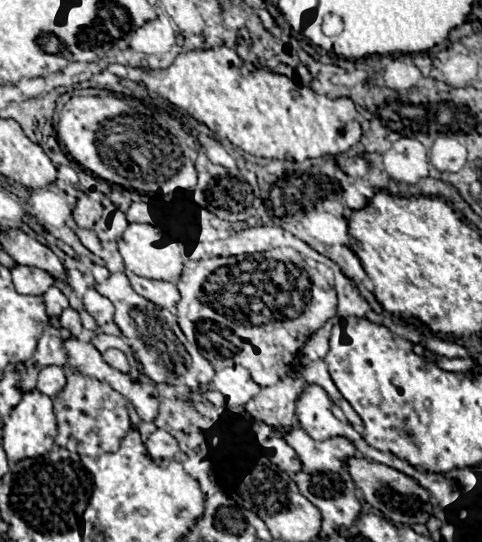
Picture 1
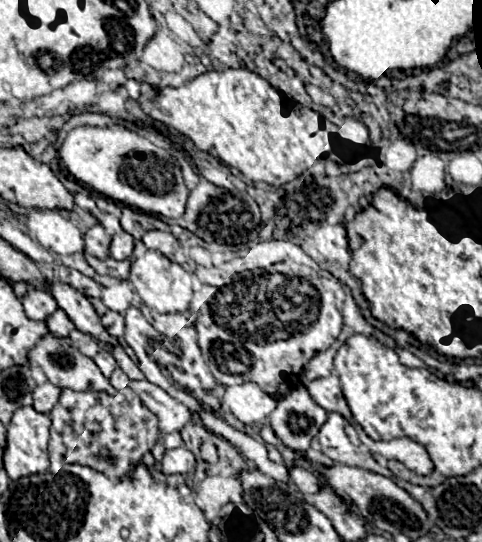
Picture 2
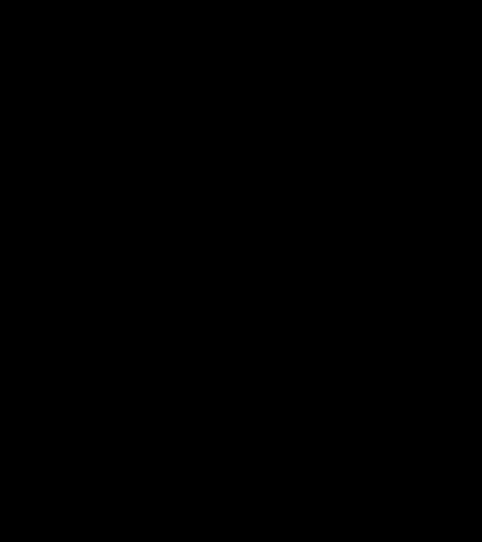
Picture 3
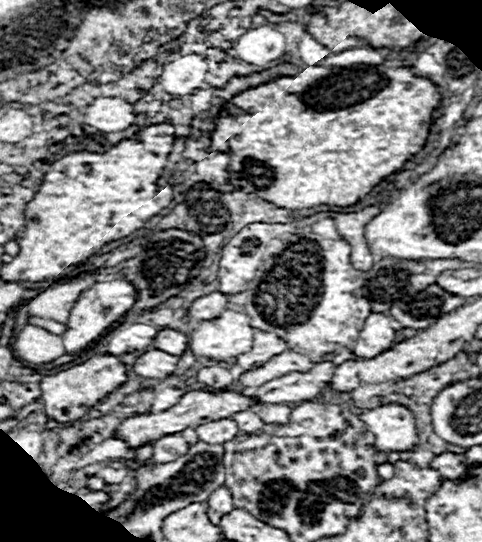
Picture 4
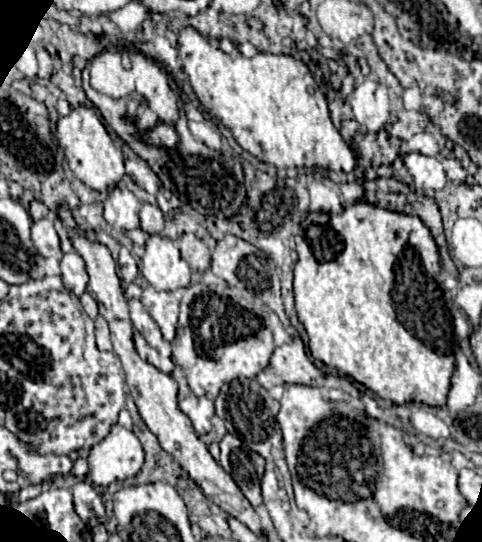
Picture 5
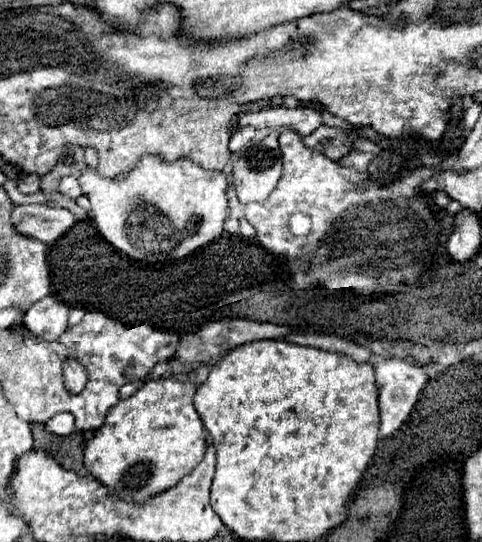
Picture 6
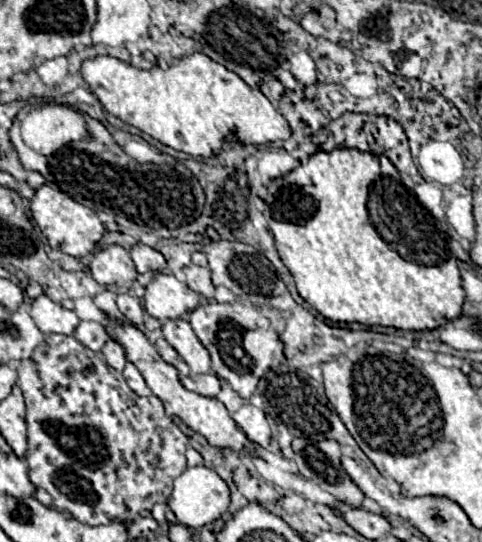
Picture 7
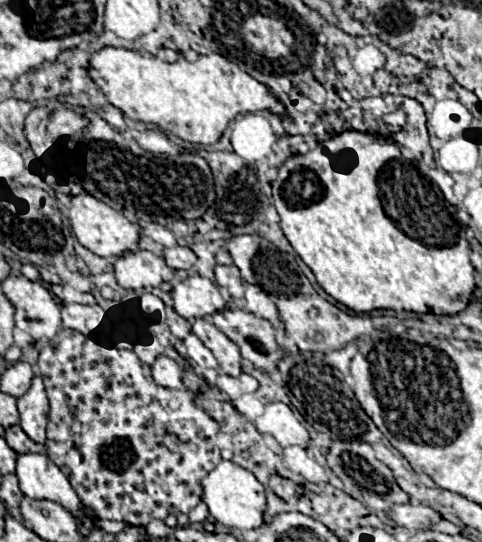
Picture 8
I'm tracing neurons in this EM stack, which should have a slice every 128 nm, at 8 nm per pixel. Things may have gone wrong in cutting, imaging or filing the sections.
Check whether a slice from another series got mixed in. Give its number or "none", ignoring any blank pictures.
6

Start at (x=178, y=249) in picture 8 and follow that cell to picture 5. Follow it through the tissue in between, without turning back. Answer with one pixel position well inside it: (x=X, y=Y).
(x=151, y=218)

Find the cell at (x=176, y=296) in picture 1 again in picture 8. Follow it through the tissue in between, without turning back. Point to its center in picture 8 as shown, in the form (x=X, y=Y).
(x=226, y=352)

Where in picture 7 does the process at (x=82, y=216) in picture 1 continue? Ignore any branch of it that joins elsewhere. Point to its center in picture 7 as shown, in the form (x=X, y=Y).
(x=111, y=265)

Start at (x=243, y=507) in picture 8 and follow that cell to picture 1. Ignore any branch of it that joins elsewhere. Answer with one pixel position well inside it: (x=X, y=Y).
(x=160, y=445)

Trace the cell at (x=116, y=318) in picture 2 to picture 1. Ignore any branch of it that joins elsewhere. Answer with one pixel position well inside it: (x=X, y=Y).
(x=99, y=307)

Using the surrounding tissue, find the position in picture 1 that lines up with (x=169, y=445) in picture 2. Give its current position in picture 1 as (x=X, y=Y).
(x=157, y=434)

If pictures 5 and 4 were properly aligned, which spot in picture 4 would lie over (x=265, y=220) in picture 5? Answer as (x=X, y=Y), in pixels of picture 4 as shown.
(x=205, y=229)

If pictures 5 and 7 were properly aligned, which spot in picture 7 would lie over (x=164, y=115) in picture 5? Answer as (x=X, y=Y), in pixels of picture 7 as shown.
(x=113, y=154)

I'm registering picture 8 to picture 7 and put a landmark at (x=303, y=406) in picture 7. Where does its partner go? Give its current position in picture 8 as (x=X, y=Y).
(x=331, y=399)

